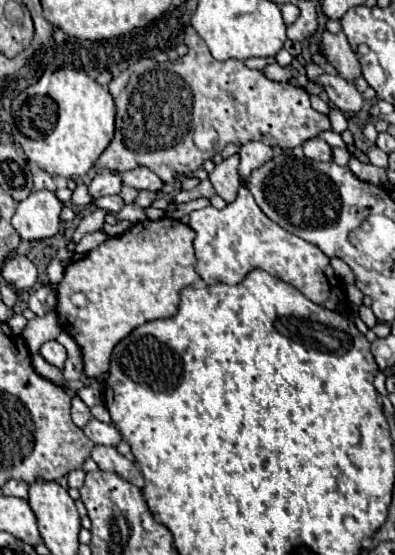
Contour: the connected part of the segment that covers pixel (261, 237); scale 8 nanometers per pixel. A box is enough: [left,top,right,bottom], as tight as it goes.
[188,186,346,310]

